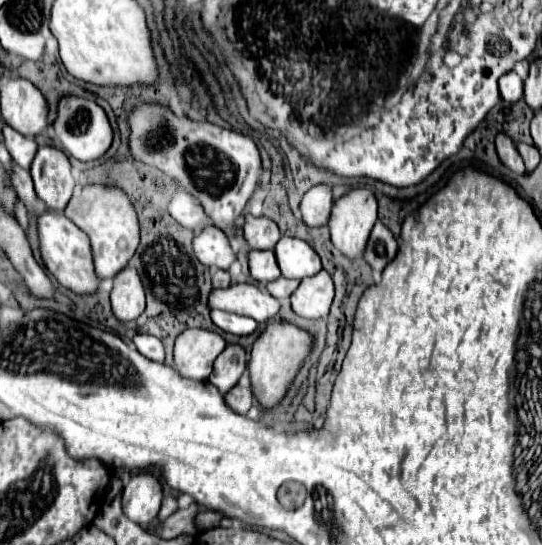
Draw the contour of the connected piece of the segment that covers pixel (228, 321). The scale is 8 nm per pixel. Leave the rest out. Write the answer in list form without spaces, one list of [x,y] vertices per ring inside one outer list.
[[[213,310],[211,312],[211,320],[217,328],[221,328],[223,332],[229,334],[237,334],[237,336],[247,336],[253,334],[257,328],[257,322],[253,318],[245,318],[245,316],[237,316],[231,312],[223,312],[223,310]]]

